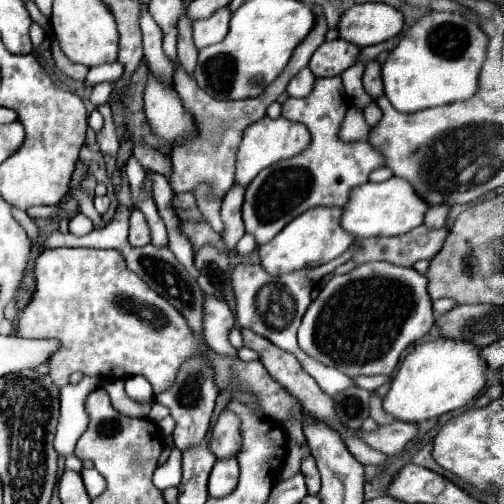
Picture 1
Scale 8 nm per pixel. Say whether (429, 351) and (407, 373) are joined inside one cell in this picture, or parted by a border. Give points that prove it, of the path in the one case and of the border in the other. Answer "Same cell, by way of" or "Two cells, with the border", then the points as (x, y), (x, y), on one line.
Same cell, by way of (404, 368)

